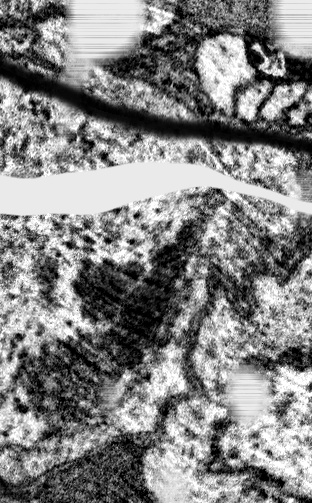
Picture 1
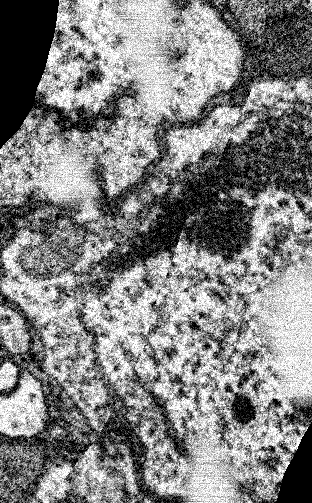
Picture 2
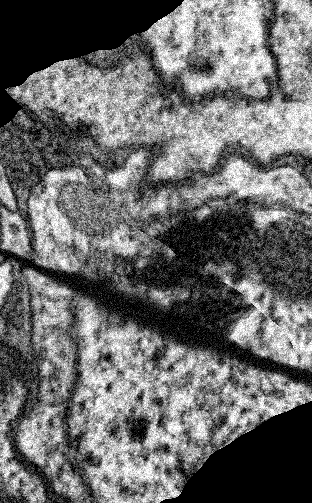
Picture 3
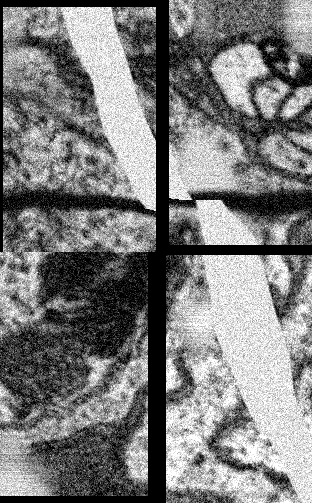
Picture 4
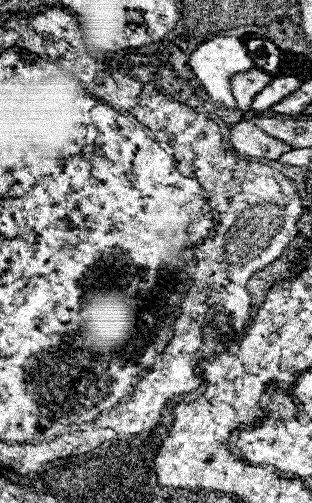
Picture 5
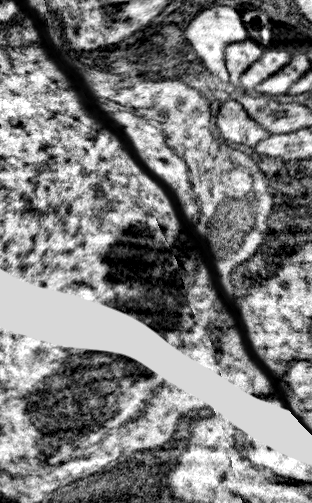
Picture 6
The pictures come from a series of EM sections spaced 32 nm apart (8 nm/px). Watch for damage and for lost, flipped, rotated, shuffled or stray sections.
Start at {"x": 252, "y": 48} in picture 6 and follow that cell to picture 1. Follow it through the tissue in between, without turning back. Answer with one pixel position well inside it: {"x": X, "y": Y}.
{"x": 248, "y": 101}

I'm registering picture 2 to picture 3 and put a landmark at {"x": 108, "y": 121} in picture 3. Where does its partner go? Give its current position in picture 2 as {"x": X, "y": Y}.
{"x": 44, "y": 176}

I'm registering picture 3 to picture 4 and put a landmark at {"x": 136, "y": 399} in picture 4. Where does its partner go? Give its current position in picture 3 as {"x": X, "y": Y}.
{"x": 269, "y": 167}

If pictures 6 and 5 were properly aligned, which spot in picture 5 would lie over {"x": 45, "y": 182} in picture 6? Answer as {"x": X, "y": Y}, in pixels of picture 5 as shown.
{"x": 10, "y": 209}

